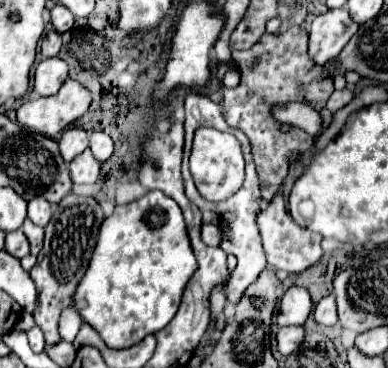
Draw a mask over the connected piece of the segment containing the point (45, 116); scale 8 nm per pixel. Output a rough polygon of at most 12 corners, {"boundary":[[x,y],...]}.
{"boundary":[[66,79],[56,95],[26,101],[18,123],[56,137],[80,119],[90,91]]}

